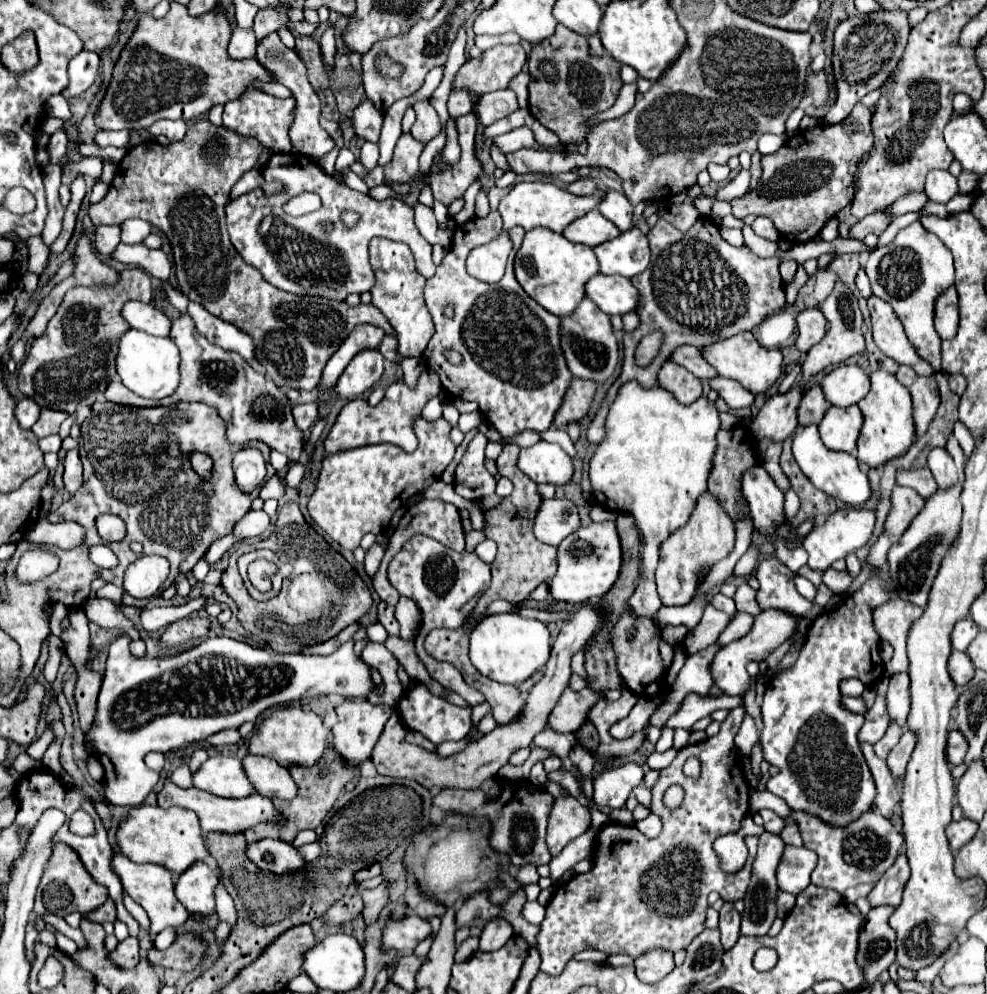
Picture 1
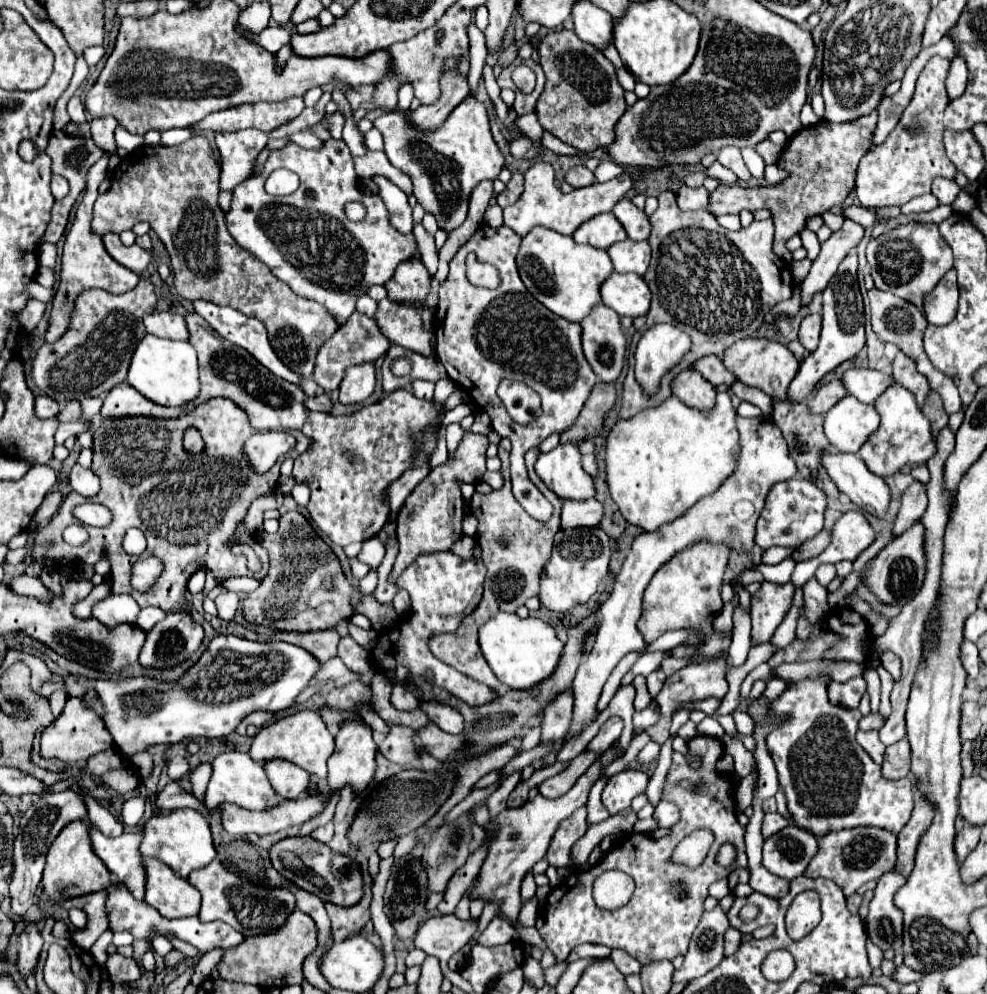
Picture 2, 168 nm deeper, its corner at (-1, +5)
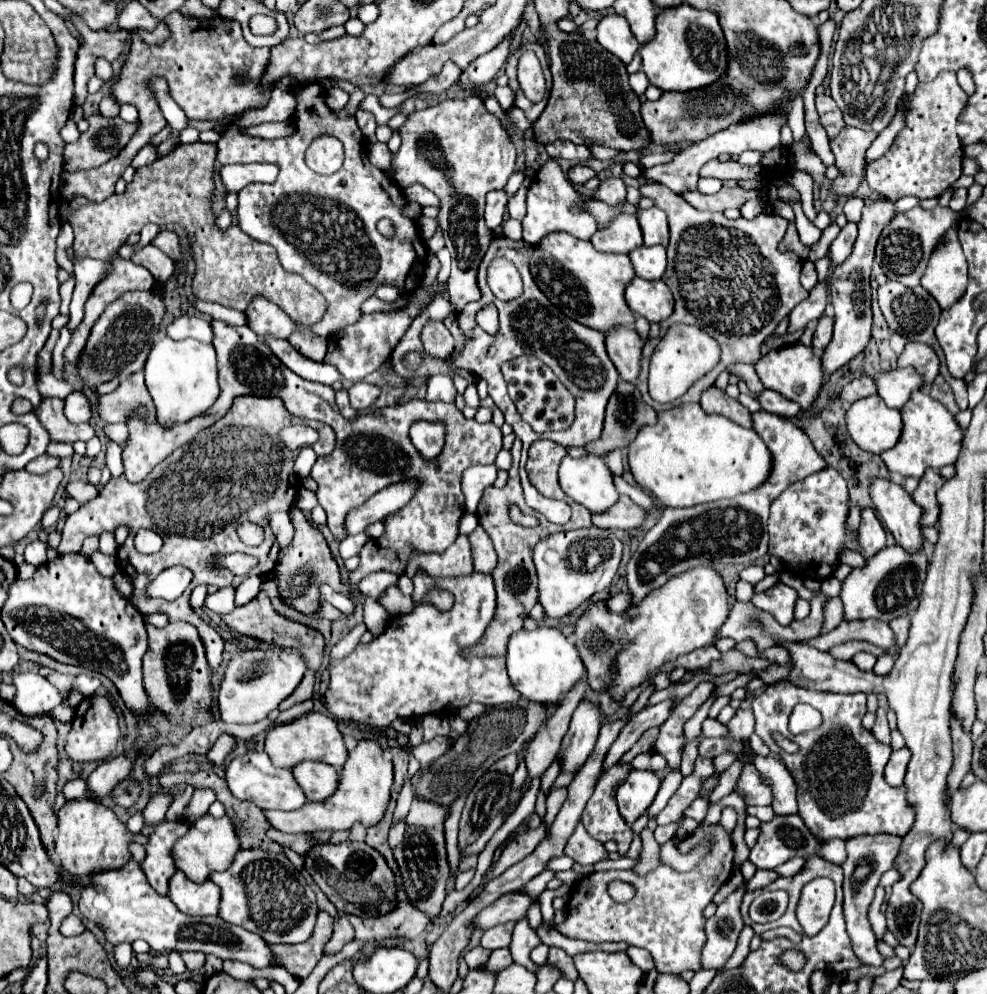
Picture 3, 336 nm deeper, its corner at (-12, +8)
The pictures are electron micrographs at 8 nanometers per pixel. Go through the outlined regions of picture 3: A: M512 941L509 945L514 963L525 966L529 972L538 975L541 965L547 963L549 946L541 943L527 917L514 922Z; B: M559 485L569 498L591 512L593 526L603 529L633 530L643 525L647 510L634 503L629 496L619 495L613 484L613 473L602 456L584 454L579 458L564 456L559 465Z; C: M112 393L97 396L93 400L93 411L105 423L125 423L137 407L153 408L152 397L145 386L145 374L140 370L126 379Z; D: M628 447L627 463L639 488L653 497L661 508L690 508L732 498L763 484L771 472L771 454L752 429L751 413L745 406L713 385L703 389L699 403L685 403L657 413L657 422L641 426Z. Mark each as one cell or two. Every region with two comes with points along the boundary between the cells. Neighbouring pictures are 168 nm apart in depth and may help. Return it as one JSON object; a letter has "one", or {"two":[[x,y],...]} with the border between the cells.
{"A":{"two":[[541,943],[537,944],[529,952],[529,957],[540,965]]},"B":{"two":[[619,495],[617,500],[604,511],[591,513]]},"C":"one","D":{"two":[[699,403],[708,413],[723,415],[751,429]]}}

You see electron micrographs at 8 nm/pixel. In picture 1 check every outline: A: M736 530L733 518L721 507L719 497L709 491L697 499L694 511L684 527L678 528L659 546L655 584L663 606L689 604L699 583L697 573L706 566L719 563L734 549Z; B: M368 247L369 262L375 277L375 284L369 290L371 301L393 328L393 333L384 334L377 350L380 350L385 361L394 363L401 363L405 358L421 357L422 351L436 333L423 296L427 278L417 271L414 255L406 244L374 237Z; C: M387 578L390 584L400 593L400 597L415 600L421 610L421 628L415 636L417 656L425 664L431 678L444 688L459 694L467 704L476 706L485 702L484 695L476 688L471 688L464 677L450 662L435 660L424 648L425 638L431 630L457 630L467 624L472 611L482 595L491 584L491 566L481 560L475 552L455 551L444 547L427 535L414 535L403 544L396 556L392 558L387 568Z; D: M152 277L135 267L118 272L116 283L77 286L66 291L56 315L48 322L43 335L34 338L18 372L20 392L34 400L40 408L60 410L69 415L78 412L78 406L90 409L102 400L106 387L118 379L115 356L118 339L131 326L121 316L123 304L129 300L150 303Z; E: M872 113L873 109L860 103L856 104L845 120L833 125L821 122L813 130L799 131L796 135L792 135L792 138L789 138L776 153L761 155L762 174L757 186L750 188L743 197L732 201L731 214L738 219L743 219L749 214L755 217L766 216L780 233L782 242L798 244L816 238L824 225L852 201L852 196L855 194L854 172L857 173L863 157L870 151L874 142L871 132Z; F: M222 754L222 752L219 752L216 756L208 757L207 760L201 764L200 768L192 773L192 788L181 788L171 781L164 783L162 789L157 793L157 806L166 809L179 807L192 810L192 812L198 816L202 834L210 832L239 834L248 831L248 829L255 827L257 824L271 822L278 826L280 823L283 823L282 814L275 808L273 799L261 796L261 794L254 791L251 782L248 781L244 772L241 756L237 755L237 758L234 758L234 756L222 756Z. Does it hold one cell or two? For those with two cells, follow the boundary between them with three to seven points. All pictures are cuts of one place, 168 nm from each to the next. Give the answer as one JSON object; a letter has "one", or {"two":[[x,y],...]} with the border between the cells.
{"A":"one","B":{"two":[[394,332],[397,340],[396,352],[403,358]]},"C":"one","D":"one","E":"one","F":{"two":[[193,787],[199,787],[228,798],[245,797],[254,792]]}}

